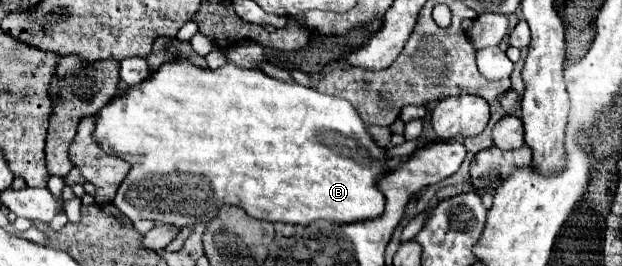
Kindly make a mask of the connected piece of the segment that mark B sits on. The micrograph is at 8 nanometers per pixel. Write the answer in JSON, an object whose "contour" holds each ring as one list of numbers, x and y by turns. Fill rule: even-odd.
{"contour":[[186,63,184,67,160,67,152,77,144,79,138,85,124,87,120,97,114,97,106,107,100,109,98,121,96,121,96,133,94,139,96,143,110,155,122,157,132,165,128,177,122,181,116,193,116,207,130,219,130,221,140,221,140,219,150,219,150,221,160,221,160,223,170,223,176,227,184,225,194,225,198,221,208,221,216,217,216,209,222,205,236,205,242,207,250,217,264,219,264,221,280,221,280,223,290,223,290,225,302,225,308,227,312,221,332,221,332,223,354,223,354,221,368,221,376,219,378,215,384,213,386,197,378,189,380,179,388,173,388,163,392,161,386,155,386,149,380,147,372,135,368,133,364,121,356,113,356,109,332,95,322,95,312,87,304,87,298,83,282,83,278,79,268,77,260,69,240,69,236,65,226,63,218,71,210,69,196,69,192,63]]}

